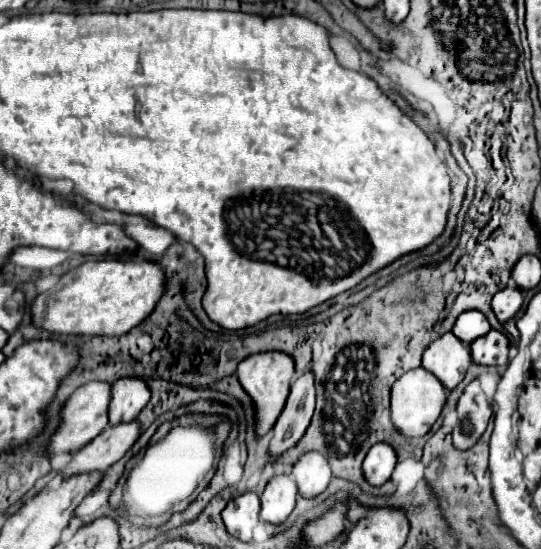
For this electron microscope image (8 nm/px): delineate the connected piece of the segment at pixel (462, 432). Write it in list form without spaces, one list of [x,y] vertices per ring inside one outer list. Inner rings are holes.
[[[472,380],[464,388],[464,394],[458,400],[456,412],[458,412],[460,422],[454,428],[452,438],[454,438],[456,448],[464,450],[478,442],[478,438],[484,434],[492,416],[492,404],[482,392],[478,380]]]

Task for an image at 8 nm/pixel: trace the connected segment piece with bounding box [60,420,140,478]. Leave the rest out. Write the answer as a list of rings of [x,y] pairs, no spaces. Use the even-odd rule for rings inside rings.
[[[124,422],[116,426],[108,426],[100,436],[96,436],[90,444],[78,450],[76,458],[70,462],[68,470],[60,474],[60,478],[68,478],[80,472],[100,470],[106,472],[114,462],[118,462],[140,438],[140,422]]]

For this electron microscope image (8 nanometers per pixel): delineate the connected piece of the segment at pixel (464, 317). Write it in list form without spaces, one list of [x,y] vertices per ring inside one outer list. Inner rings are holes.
[[[466,310],[458,316],[452,332],[464,340],[464,344],[470,344],[474,342],[478,336],[484,336],[488,330],[490,330],[490,322],[488,318],[480,312],[480,310]]]

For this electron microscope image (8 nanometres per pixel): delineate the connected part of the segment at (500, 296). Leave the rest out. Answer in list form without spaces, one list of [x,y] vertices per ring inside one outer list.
[[[506,286],[492,298],[492,310],[500,322],[510,320],[522,306],[522,292],[518,286]]]

